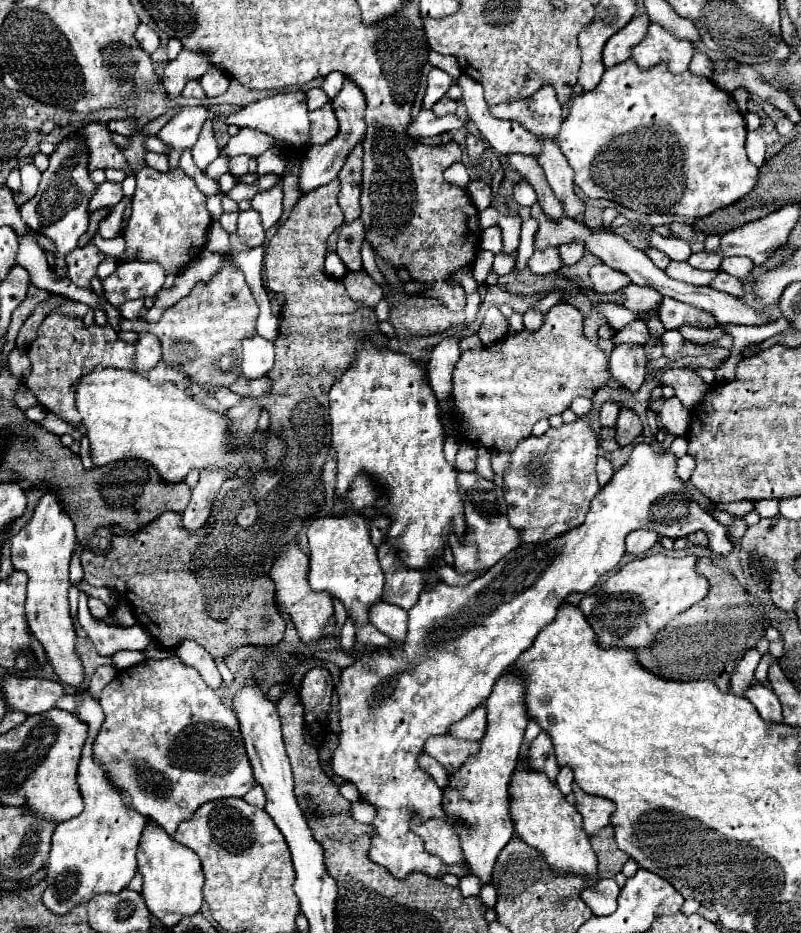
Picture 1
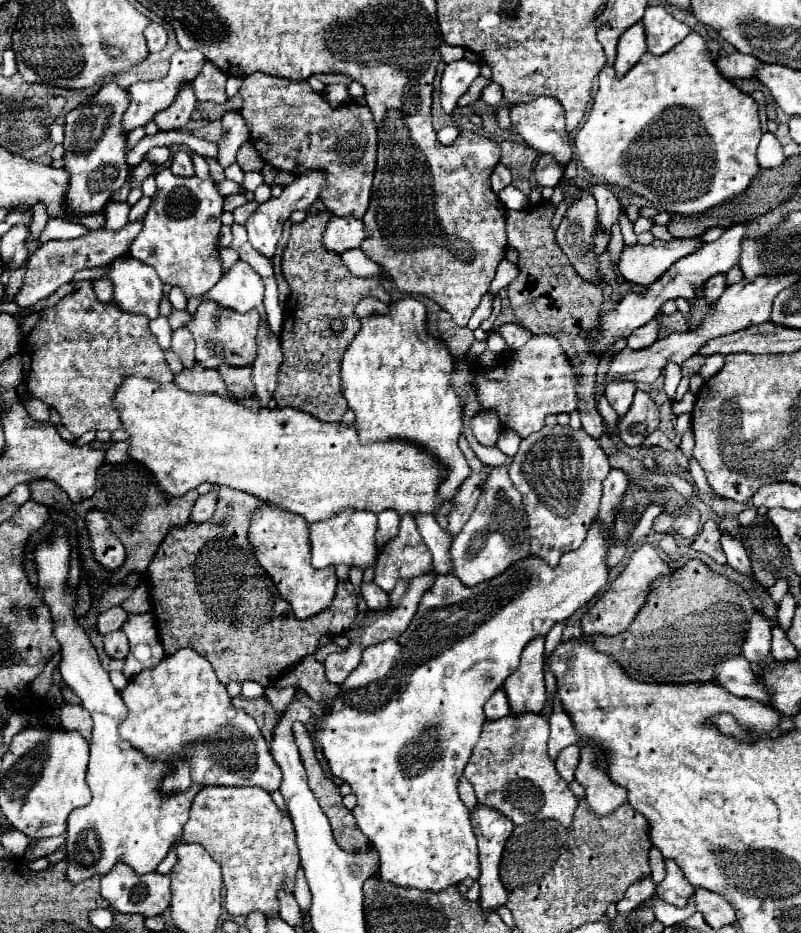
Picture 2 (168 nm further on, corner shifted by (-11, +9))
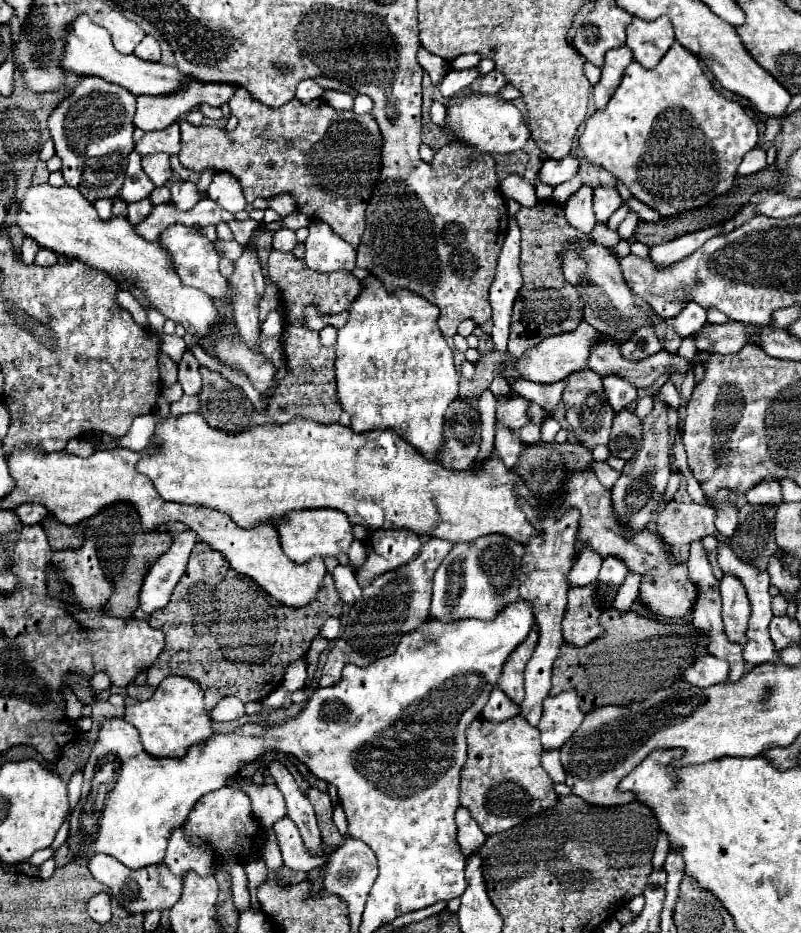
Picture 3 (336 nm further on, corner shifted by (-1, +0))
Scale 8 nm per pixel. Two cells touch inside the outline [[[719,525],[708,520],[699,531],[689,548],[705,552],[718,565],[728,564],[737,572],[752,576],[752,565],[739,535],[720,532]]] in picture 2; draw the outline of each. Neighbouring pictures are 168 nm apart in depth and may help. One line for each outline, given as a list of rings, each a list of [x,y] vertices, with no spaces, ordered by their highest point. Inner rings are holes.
[[[708,520],[699,531],[699,535],[695,537],[694,541],[690,544],[689,548],[705,552],[710,556],[718,565],[727,564],[727,558],[721,548],[720,544],[720,528],[716,522]]]
[[[722,532],[720,535],[721,548],[727,558],[727,564],[737,572],[752,576],[752,565],[748,553],[744,549],[739,535]]]

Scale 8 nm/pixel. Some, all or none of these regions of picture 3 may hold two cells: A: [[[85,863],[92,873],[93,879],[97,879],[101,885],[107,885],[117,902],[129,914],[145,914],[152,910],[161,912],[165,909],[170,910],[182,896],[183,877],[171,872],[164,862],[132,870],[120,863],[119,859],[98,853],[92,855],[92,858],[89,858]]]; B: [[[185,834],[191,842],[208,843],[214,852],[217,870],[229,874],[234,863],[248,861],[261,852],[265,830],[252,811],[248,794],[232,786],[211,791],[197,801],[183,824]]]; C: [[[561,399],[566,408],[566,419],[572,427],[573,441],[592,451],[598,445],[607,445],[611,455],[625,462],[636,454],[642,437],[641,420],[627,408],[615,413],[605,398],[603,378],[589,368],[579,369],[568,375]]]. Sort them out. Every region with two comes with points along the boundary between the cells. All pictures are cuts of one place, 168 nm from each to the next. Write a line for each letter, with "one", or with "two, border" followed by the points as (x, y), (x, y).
A: one
B: one
C: two, border (615, 413), (610, 429), (607, 444)

